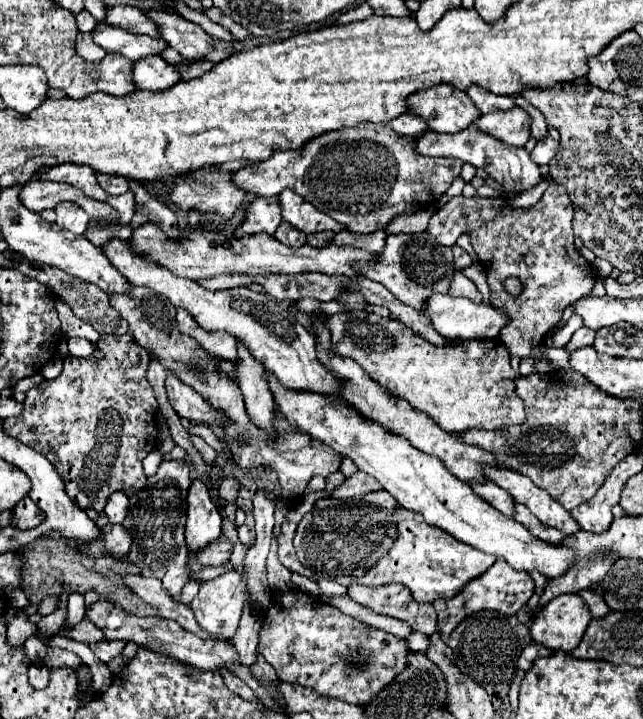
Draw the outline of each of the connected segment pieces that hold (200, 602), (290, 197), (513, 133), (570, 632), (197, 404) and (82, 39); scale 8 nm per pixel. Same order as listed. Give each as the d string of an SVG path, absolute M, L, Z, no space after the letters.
M227 572L201 584L199 594L191 602L191 610L203 630L233 638L245 604L247 590L241 574Z
M293 190L279 194L279 206L281 206L283 220L305 234L325 232L325 230L337 233L339 230L343 230L343 226L339 222L335 222L335 220L331 220L331 216L325 216L323 212L319 212L313 204L305 202Z
M513 108L513 110L505 110L505 112L489 112L483 114L475 126L483 132L489 134L493 138L499 138L501 142L515 146L515 148L523 148L525 142L529 140L529 116L527 112L523 112L521 108Z
M561 594L539 608L529 624L529 634L533 642L549 650L571 652L583 638L589 622L591 612L583 604L583 598L577 594Z
M167 374L165 390L171 406L181 418L197 424L209 424L215 430L227 424L227 418L221 412L215 412L205 400L201 400L201 396L191 386L183 384L175 374Z
M79 34L77 36L77 52L81 58L91 62L101 62L105 58L105 50L93 42L91 34Z

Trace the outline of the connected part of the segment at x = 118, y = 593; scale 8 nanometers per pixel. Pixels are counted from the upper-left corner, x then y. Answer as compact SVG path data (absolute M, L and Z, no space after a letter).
M37 538L29 544L31 550L19 550L23 554L23 588L27 600L31 604L40 604L41 600L49 594L61 594L65 590L85 594L87 590L95 590L101 600L107 600L119 608L123 608L127 614L135 616L147 616L147 618L161 618L155 608L145 604L131 588L125 586L123 576L126 574L140 574L139 568L134 564L121 564L119 560L109 558L93 558L83 556L75 552L73 548L65 546L61 540L53 538Z

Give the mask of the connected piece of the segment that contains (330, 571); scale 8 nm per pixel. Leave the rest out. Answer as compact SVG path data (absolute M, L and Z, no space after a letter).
M385 490L371 492L369 496L361 498L355 496L355 500L335 500L335 498L317 500L315 508L309 514L305 514L297 526L295 552L305 568L313 570L317 576L323 574L323 578L335 580L341 586L351 584L383 586L395 582L407 586L417 602L453 598L465 588L465 584L481 576L495 562L495 556L483 554L481 550L475 550L455 540L445 530L429 526L417 512L401 508L401 504Z

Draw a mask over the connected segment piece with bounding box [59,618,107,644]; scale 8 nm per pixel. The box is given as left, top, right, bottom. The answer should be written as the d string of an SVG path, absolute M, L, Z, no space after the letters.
M81 620L75 628L71 630L59 630L61 636L67 636L67 638L73 638L73 640L79 640L83 644L93 644L93 642L101 642L101 640L107 640L103 630L99 630L91 620Z

